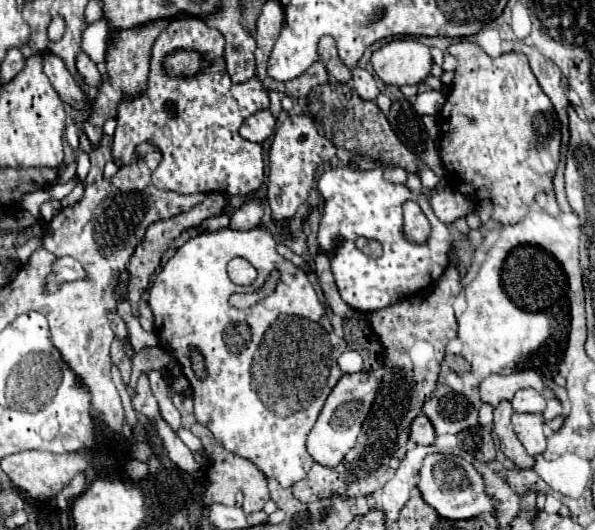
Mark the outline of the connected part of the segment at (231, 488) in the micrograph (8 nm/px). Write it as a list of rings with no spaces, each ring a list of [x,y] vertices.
[[[175,394],[173,398],[173,404],[175,408],[181,412],[181,418],[183,418],[183,428],[191,430],[195,436],[199,436],[199,440],[203,442],[203,450],[211,456],[211,464],[207,466],[207,478],[209,478],[209,484],[211,488],[207,488],[205,496],[203,496],[204,505],[211,505],[211,502],[219,502],[219,504],[225,504],[225,506],[235,506],[235,494],[241,490],[245,494],[245,500],[243,500],[243,512],[251,514],[251,512],[257,512],[263,508],[263,504],[269,500],[269,490],[267,490],[267,478],[263,476],[263,472],[247,458],[241,458],[241,456],[235,456],[233,452],[225,450],[217,440],[215,436],[209,432],[209,428],[205,428],[203,424],[197,422],[195,414],[193,414],[193,398],[187,398],[183,394]]]

